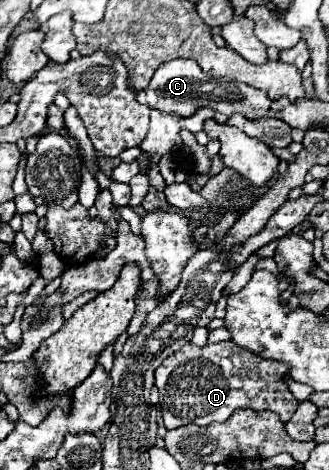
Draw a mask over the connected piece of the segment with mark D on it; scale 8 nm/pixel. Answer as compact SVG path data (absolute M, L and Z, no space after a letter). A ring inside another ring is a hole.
M233 340L219 344L209 342L205 348L197 348L187 342L155 370L163 424L167 430L173 430L185 424L225 422L237 408L249 408L255 412L271 410L277 412L285 424L295 414L299 404L285 386L287 372L289 364L265 360L251 350L237 346Z

